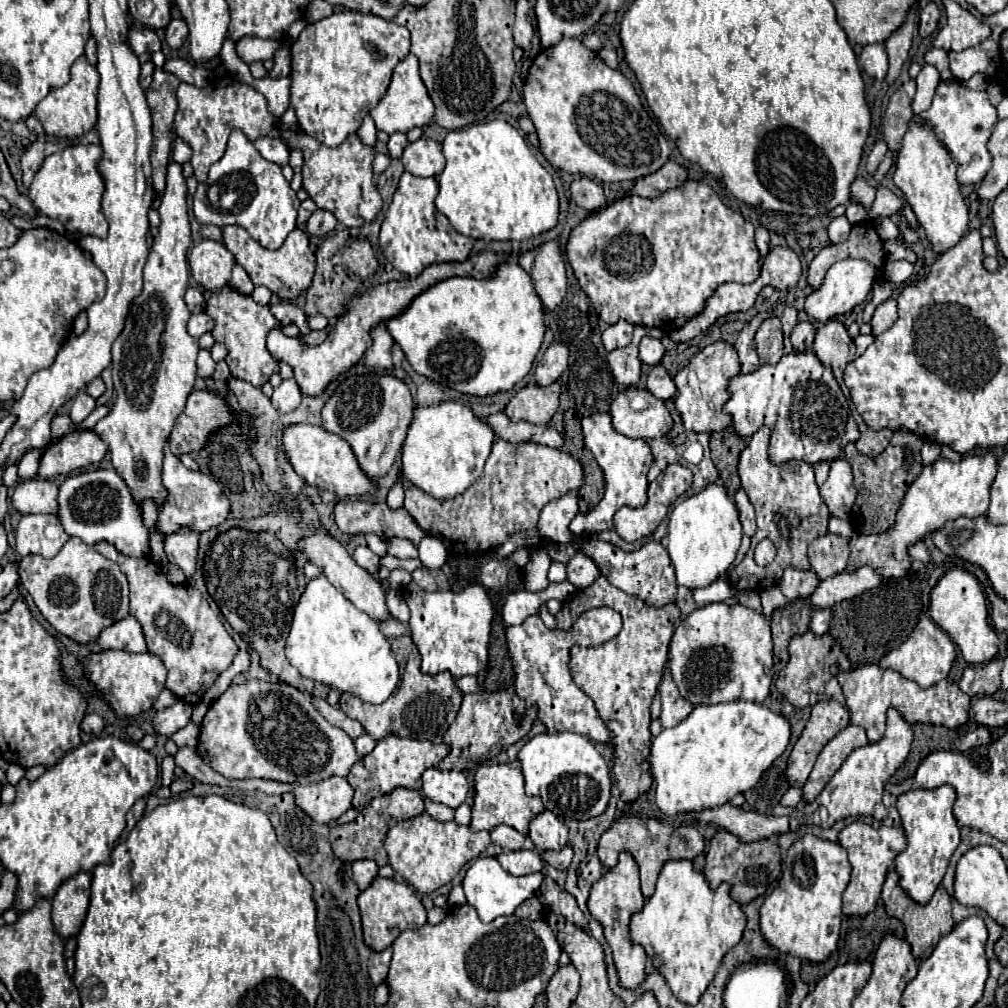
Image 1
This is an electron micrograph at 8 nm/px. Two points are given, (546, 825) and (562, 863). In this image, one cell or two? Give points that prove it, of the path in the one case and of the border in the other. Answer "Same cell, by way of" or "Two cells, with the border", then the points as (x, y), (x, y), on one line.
Two cells, with the border (540, 852), (545, 852), (546, 850), (558, 851), (562, 850), (564, 846), (569, 845)

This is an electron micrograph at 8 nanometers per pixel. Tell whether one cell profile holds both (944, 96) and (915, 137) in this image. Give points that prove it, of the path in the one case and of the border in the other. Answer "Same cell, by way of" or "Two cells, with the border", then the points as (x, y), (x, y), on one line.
Two cells, with the border (934, 92), (930, 107), (920, 114), (920, 118), (923, 123), (930, 125), (935, 130), (935, 135), (948, 149), (950, 156), (955, 162), (957, 173)

